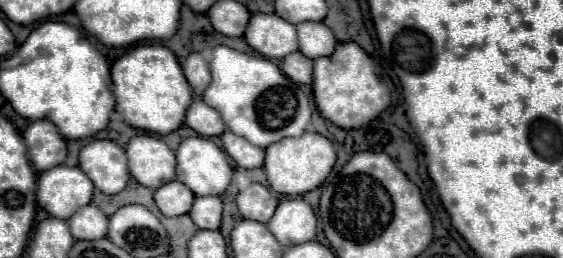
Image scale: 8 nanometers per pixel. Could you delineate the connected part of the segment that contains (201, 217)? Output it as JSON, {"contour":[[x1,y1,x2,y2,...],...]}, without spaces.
{"contour":[[218,196,196,198,190,210,190,218,202,230,218,230,222,220,222,200]]}

